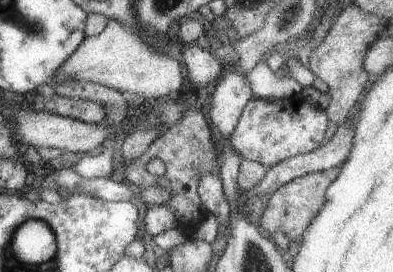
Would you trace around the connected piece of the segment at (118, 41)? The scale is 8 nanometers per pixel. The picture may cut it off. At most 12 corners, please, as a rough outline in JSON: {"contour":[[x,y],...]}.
{"contour":[[109,19],[56,69],[113,92],[164,98],[182,66]]}

